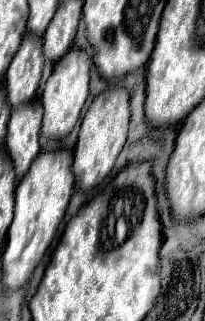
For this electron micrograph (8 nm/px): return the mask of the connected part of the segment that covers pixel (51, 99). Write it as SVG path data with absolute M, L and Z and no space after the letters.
M72 47L56 65L52 75L46 81L44 93L42 93L42 105L44 105L44 121L42 121L42 133L52 139L64 139L74 125L80 119L80 111L88 99L88 81L90 81L90 57L80 51L78 47Z

